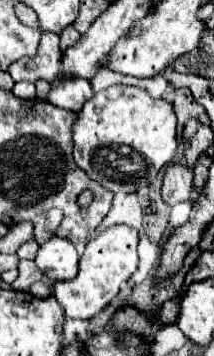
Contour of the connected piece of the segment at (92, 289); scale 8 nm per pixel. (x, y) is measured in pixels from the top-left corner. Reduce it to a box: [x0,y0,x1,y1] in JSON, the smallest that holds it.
[52,226,138,320]

